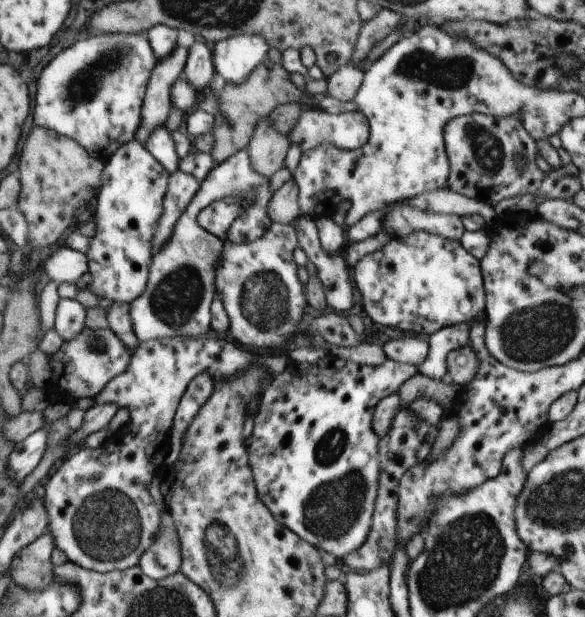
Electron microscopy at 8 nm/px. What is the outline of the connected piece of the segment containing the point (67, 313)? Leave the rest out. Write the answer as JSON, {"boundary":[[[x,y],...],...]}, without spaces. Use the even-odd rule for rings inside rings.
{"boundary":[[[60,298],[57,301],[54,313],[55,333],[61,337],[61,341],[67,343],[83,329],[85,309],[75,300]]]}

